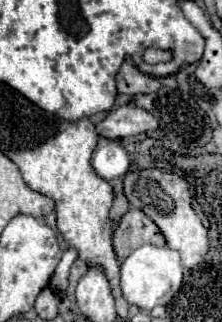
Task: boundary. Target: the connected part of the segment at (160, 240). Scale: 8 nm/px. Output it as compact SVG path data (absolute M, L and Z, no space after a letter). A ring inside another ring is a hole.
M131 208L119 222L113 234L113 248L119 260L125 260L133 250L143 244L165 246L165 238L159 226L139 208Z

